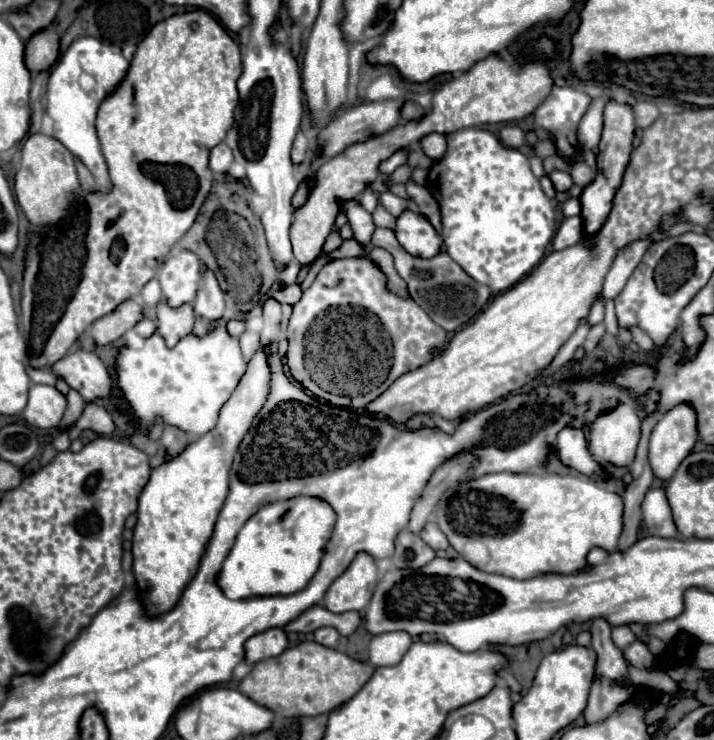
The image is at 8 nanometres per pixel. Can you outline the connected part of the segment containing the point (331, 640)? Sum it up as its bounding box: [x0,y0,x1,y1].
[315,628,339,648]

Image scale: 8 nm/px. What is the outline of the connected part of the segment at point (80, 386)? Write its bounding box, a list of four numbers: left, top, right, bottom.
[51,348,113,400]

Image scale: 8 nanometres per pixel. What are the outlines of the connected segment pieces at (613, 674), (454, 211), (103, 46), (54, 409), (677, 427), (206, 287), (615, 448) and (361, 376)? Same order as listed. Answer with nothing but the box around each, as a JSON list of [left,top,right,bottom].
[[585,618,629,722],[427,128,555,294],[47,36,137,190],[21,384,67,428],[649,402,697,480],[193,268,225,320],[589,402,639,466],[287,258,447,410]]

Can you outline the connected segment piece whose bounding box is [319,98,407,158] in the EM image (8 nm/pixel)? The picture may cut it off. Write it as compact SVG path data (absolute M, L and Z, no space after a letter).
M391 98L391 100L381 100L381 102L365 102L365 104L357 104L341 114L335 116L335 120L331 120L327 124L327 128L321 130L319 134L319 146L323 150L323 158L333 158L337 154L341 154L345 148L365 142L373 136L383 136L385 132L393 130L395 126L399 126L399 116L401 116L401 108L407 100L405 98Z

